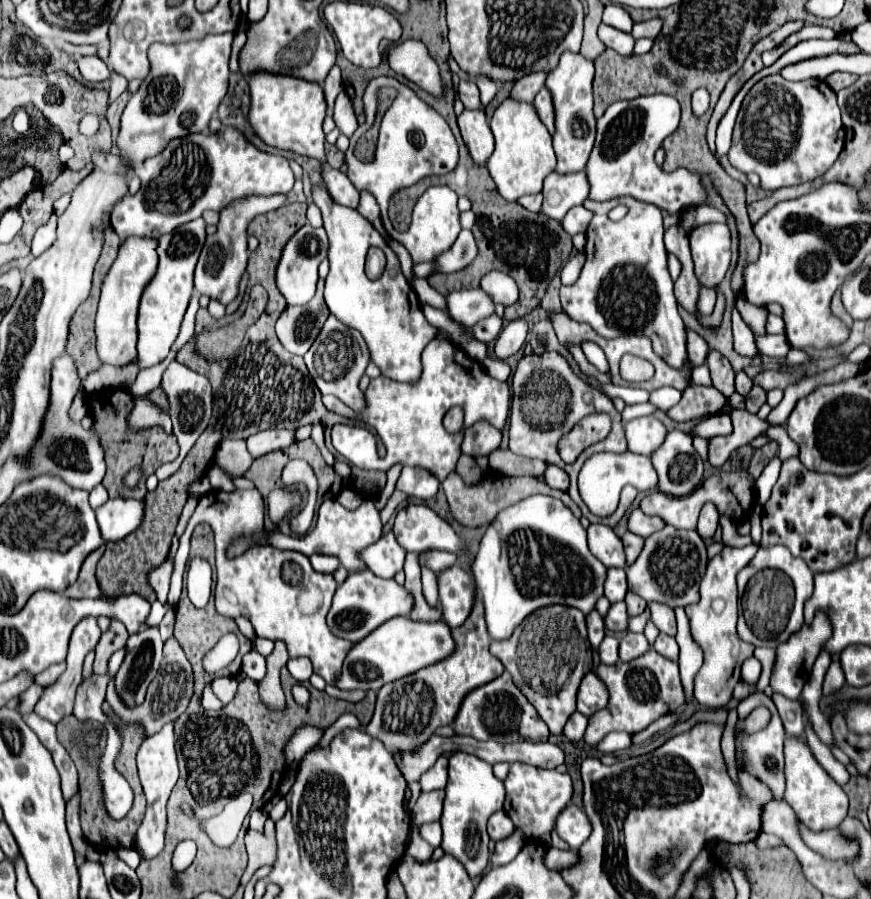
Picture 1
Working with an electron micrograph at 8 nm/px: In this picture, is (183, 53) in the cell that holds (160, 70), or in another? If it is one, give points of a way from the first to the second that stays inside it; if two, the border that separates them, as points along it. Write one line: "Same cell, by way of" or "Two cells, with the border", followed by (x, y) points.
Same cell, by way of (173, 62)

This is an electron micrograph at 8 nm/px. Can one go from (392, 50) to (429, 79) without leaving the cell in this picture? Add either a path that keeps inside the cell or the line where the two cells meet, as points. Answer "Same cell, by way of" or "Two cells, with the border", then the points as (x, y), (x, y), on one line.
Same cell, by way of (416, 61)

